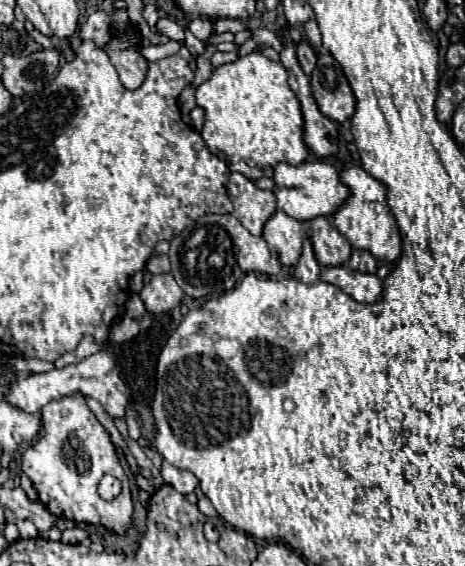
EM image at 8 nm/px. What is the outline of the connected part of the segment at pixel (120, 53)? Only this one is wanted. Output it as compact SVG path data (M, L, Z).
M133 27L127 29L123 35L115 35L111 31L111 41L105 45L105 51L115 65L119 79L125 89L137 89L141 87L145 73L147 73L147 61L135 51L135 45L139 41L139 35Z

